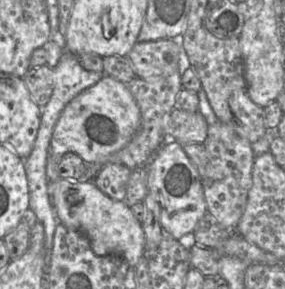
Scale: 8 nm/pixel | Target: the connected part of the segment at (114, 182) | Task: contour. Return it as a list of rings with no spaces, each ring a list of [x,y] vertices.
[[[105,163],[93,182],[107,196],[125,201],[126,186],[132,170],[119,163]]]

